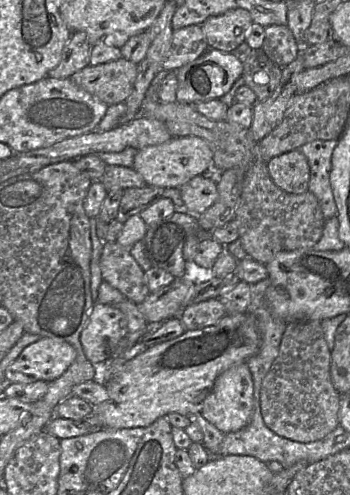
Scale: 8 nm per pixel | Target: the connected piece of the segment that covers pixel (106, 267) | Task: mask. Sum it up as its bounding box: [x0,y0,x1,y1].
[100,241,150,305]

